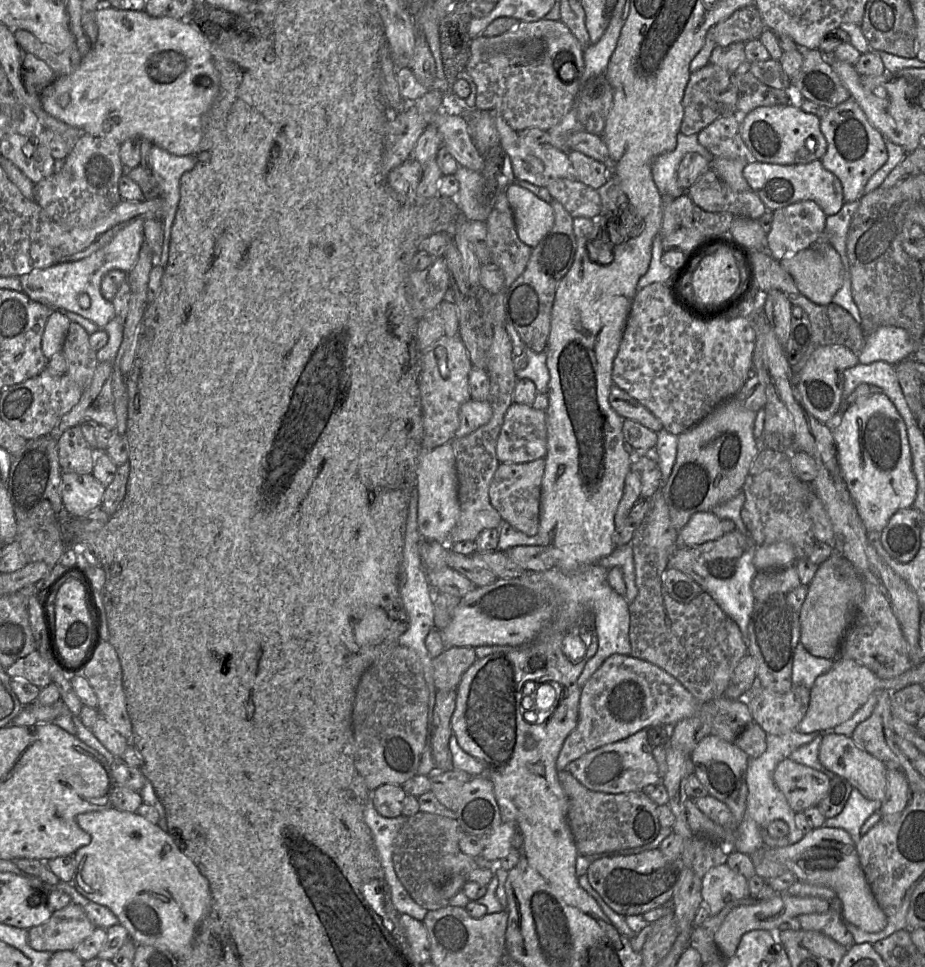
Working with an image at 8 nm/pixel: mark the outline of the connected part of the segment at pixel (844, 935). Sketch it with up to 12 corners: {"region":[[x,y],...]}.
{"region":[[835,911],[801,914],[803,930],[821,932],[846,947],[855,944]]}

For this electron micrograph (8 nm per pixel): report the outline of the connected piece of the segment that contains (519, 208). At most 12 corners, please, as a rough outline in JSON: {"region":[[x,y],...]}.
{"region":[[515,184],[506,194],[520,240],[534,249],[553,208]]}

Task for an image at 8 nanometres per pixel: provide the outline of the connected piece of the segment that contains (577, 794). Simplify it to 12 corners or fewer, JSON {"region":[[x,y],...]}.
{"region":[[558,779],[579,855],[637,848],[661,830],[643,791]]}

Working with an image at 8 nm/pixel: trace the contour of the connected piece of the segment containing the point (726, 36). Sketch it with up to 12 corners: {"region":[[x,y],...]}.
{"region":[[756,5],[714,26],[714,42],[760,39],[766,29]]}

